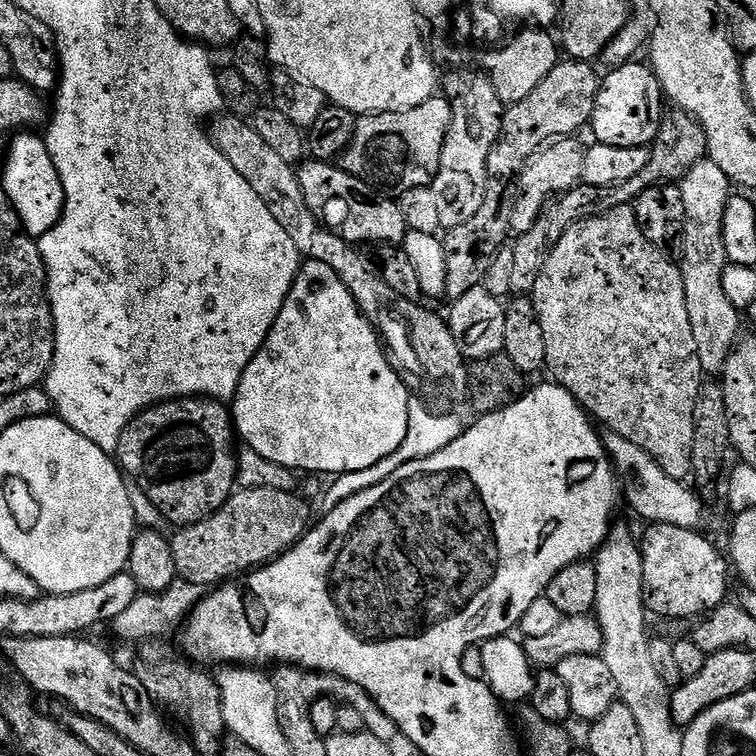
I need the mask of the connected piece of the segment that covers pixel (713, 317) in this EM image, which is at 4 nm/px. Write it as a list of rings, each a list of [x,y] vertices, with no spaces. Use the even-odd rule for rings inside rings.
[[[705,158],[684,175],[678,187],[682,190],[682,203],[686,205],[684,235],[678,248],[678,263],[686,290],[686,314],[690,314],[690,330],[694,330],[694,346],[702,370],[706,374],[719,374],[726,366],[726,358],[730,358],[730,350],[742,335],[741,309],[735,308],[730,298],[726,298],[722,286],[729,265],[722,226],[728,199],[734,195],[734,185],[713,160]]]

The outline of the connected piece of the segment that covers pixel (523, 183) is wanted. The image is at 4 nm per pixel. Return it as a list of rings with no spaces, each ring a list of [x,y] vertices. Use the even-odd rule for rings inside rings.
[[[565,138],[553,140],[539,148],[524,164],[518,179],[515,181],[516,205],[510,208],[510,228],[516,236],[526,234],[535,220],[541,219],[544,203],[551,196],[559,197],[565,192],[581,187],[582,184],[582,162],[584,161],[585,145],[579,144],[579,139]]]

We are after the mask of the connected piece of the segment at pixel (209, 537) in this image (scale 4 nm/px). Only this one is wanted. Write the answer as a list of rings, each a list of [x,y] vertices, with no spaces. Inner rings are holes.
[[[240,488],[233,491],[230,499],[215,514],[197,524],[183,525],[177,531],[180,533],[171,537],[177,577],[201,586],[220,586],[265,564],[271,564],[273,560],[289,552],[313,523],[312,508],[307,503],[309,501],[303,495],[286,490]]]

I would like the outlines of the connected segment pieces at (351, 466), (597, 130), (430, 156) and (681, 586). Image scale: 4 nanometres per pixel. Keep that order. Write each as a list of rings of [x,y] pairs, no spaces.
[[[304,260],[300,266],[300,273],[296,275],[294,286],[286,298],[266,342],[260,347],[258,354],[250,362],[250,366],[246,366],[246,370],[242,374],[242,382],[231,401],[230,411],[234,421],[235,435],[247,447],[258,450],[258,454],[262,454],[262,458],[270,458],[270,462],[278,462],[278,466],[286,466],[299,470],[301,473],[303,473],[302,471],[312,472],[308,474],[318,474],[314,472],[341,474],[354,470],[366,470],[370,466],[382,462],[382,458],[394,454],[406,438],[410,390],[404,385],[404,376],[392,369],[392,364],[388,361],[388,356],[384,353],[384,348],[380,345],[380,340],[372,328],[375,328],[373,321],[361,312],[360,307],[354,302],[350,290],[346,290],[342,278],[338,278],[338,274],[334,274],[334,270],[330,270],[330,266],[326,266],[326,262]]]
[[[629,62],[611,69],[608,77],[600,80],[590,129],[595,139],[610,146],[638,146],[647,148],[653,143],[666,111],[666,97],[660,90],[655,72],[647,63]]]
[[[442,94],[431,96],[422,102],[422,106],[414,106],[414,110],[409,112],[379,112],[376,116],[361,116],[356,122],[354,138],[344,151],[342,167],[355,176],[370,178],[377,189],[391,190],[396,194],[429,187],[438,174],[451,117],[450,102]]]
[[[653,524],[645,529],[644,540],[642,536],[639,546],[644,559],[646,608],[653,617],[669,616],[672,620],[688,620],[691,616],[700,618],[729,599],[729,561],[723,551],[720,553],[703,536],[703,531],[669,524]]]

